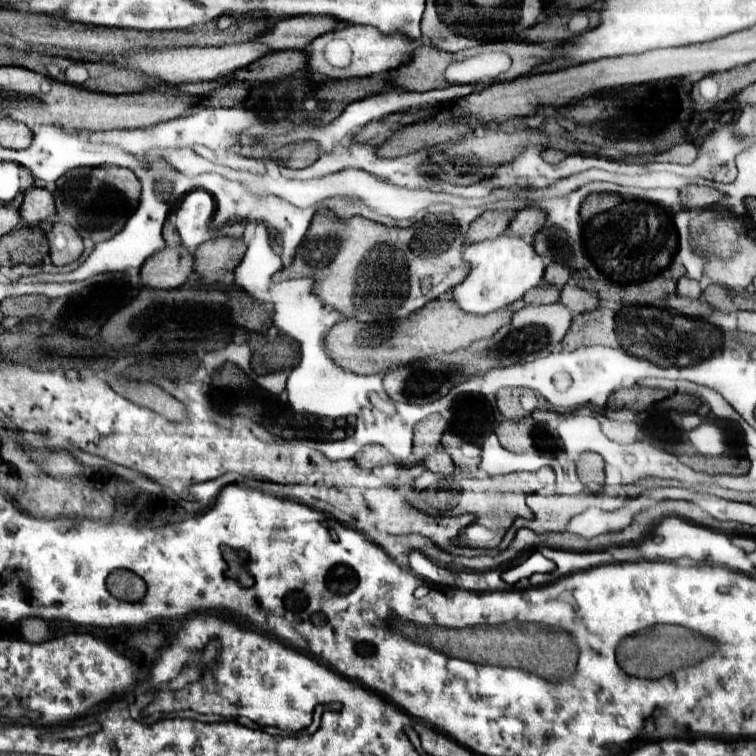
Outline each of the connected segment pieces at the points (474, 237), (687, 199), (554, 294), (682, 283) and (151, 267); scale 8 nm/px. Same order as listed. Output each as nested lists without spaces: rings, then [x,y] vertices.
[[[486,211],[470,225],[466,239],[468,239],[468,243],[494,239],[494,237],[506,233],[508,225],[510,225],[510,215],[506,211]]]
[[[690,185],[680,191],[680,205],[684,209],[706,209],[706,207],[712,207],[720,197],[722,197],[720,191]]]
[[[540,285],[540,287],[534,287],[530,293],[526,293],[524,303],[526,303],[526,305],[530,305],[530,303],[550,305],[550,303],[556,303],[558,299],[560,299],[560,289],[558,289],[558,287]]]
[[[682,277],[682,279],[678,281],[678,289],[676,289],[676,293],[678,293],[678,295],[682,295],[682,297],[698,299],[698,297],[702,295],[702,287],[700,287],[700,283],[698,283],[698,281],[688,279],[688,277]]]
[[[180,245],[154,253],[140,269],[140,281],[152,289],[176,289],[192,273],[192,255]]]

